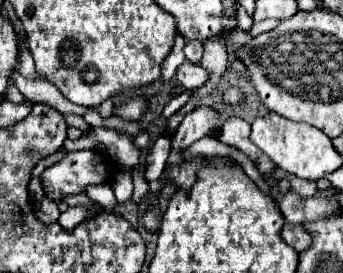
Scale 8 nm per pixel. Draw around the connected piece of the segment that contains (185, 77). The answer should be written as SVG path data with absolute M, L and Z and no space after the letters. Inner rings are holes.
M183 62L183 64L177 68L177 78L179 78L179 82L181 82L187 90L193 90L193 88L205 84L207 72L205 72L199 64Z

